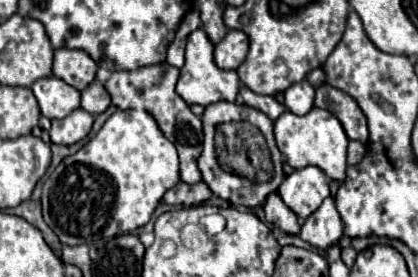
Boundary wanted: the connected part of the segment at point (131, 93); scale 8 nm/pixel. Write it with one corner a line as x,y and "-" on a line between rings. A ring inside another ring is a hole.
168,63
148,65
134,71
114,71
112,77
104,83
106,91
112,97
112,103
120,109
146,109
160,125
162,133
176,145
180,155
180,179
186,183
202,181
202,173
198,169
198,157
202,153
202,121
196,117
188,103
176,93
178,69

